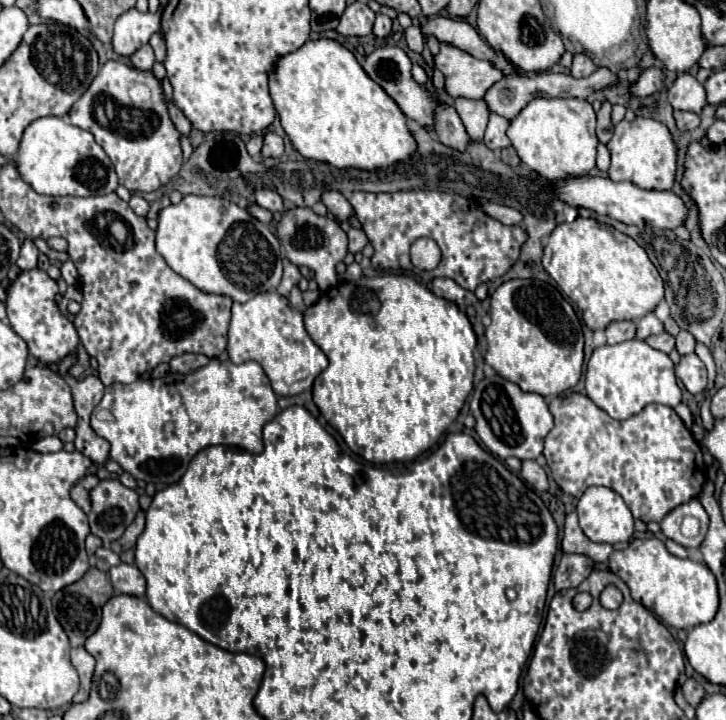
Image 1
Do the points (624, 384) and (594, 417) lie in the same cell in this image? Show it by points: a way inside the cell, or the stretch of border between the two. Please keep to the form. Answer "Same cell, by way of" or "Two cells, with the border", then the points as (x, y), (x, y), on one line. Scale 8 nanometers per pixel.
Two cells, with the border (586, 393), (601, 410), (607, 412), (611, 418), (620, 421), (639, 414), (649, 404), (664, 404), (674, 408)

